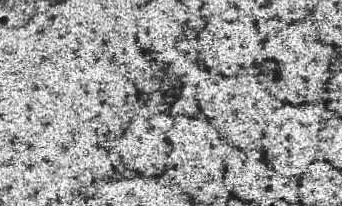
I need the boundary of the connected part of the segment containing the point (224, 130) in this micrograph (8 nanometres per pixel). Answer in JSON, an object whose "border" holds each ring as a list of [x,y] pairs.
{"border":[[[208,74],[196,86],[196,100],[202,106],[204,114],[210,118],[210,124],[216,126],[222,142],[232,148],[258,144],[264,134],[262,130],[266,126],[266,116],[274,110],[274,98],[268,94],[264,82],[248,74],[238,74],[236,78]]]}

